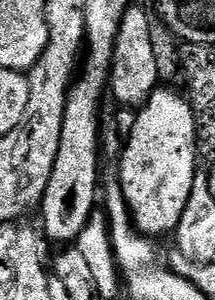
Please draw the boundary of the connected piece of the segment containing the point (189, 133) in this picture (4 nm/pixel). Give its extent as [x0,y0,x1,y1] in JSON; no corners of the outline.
[117,90,197,238]

